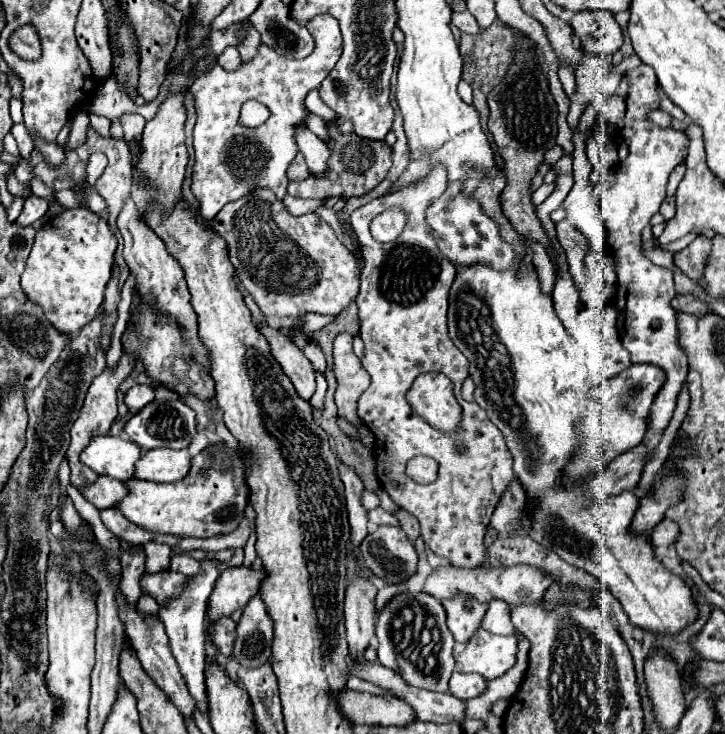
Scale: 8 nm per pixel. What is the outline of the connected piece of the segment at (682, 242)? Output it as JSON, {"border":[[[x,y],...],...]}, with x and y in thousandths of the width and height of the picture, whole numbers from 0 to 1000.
{"border":[[[952,317],[924,332],[913,334],[912,337],[917,342],[923,342],[926,345],[934,345],[946,338],[946,335],[949,335],[960,323],[961,320],[959,317]]]}

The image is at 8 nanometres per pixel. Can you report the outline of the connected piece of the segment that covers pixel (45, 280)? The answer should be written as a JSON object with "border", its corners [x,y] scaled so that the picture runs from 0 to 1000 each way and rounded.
{"border":[[[102,283],[88,289],[88,294],[80,294],[74,300],[66,300],[50,319],[50,330],[44,335],[44,343],[36,357],[36,368],[30,373],[30,395],[36,403],[55,414],[63,425],[63,433],[83,447],[88,455],[102,455],[110,447],[116,447],[121,439],[127,439],[141,417],[143,409],[143,392],[146,384],[154,376],[154,360],[157,360],[157,343],[160,343],[160,322],[149,311],[149,302],[124,289],[121,283]]]}

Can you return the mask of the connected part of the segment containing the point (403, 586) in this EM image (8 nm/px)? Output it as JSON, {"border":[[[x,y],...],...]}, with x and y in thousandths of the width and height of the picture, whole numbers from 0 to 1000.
{"border":[[[513,785],[512,790],[513,794],[520,800],[517,826],[519,839],[521,841],[523,834],[542,815],[542,812],[561,805],[561,790],[550,796],[530,793],[530,790],[524,790],[517,785]]]}

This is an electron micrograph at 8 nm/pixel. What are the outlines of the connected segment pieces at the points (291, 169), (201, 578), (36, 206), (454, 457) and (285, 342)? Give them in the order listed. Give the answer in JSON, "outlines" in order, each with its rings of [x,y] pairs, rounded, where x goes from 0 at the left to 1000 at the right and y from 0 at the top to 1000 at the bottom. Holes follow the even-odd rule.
{"outlines":[[[[411,210],[411,213],[400,221],[394,240],[397,240],[400,245],[419,245],[419,243],[428,240],[428,232],[425,232],[425,226],[422,226],[417,210]]],[[[290,760],[284,766],[276,766],[279,779],[273,785],[265,785],[259,801],[254,801],[251,812],[237,817],[229,828],[221,828],[221,845],[229,853],[229,864],[237,877],[237,891],[243,891],[243,902],[248,905],[248,916],[254,916],[259,940],[265,943],[270,959],[281,973],[287,973],[287,965],[281,959],[281,910],[284,910],[284,831],[287,831],[287,812],[292,809],[295,793],[301,787],[298,763]]],[[[44,264],[41,270],[36,270],[33,286],[25,294],[22,305],[28,305],[28,308],[44,308],[50,300],[58,300],[63,294],[63,286],[66,286],[66,278],[61,278],[61,272],[55,272],[52,267]]],[[[601,223],[593,232],[593,237],[585,245],[579,245],[579,251],[557,253],[535,267],[519,270],[486,292],[483,305],[494,322],[499,351],[505,357],[499,368],[499,379],[497,379],[499,387],[497,387],[497,401],[494,401],[497,458],[505,471],[502,485],[499,485],[499,501],[513,515],[508,531],[494,545],[494,564],[519,597],[516,624],[519,624],[519,646],[524,651],[527,665],[535,670],[535,676],[543,681],[546,689],[552,689],[554,695],[577,706],[582,717],[585,741],[604,757],[618,760],[621,768],[626,771],[654,774],[668,766],[668,755],[670,755],[668,728],[670,728],[670,717],[676,714],[679,698],[684,687],[690,684],[695,668],[712,649],[706,640],[706,619],[701,616],[695,605],[692,589],[673,572],[670,561],[659,550],[640,548],[634,540],[637,520],[646,512],[646,490],[640,490],[640,482],[634,482],[634,478],[623,469],[617,444],[618,395],[626,384],[629,365],[623,365],[621,354],[612,354],[612,349],[607,349],[601,330],[596,327],[596,322],[590,322],[590,305],[585,305],[585,283],[599,272],[599,267],[607,267],[612,256],[615,256],[615,229],[610,223]],[[535,283],[557,286],[563,292],[563,300],[560,300],[557,316],[546,324],[546,330],[527,332],[513,324],[510,302],[516,300],[519,292]],[[585,507],[607,507],[618,512],[626,523],[629,545],[637,553],[637,575],[634,575],[634,583],[623,591],[612,591],[596,583],[588,572],[568,569],[568,556],[560,548],[560,534],[566,531],[571,515]],[[577,619],[593,621],[604,629],[607,646],[599,659],[590,659],[590,662],[577,659],[560,646],[563,627]]],[[[356,441],[356,447],[372,463],[375,485],[383,490],[392,510],[403,518],[411,540],[419,545],[428,545],[436,534],[436,512],[433,512],[433,501],[430,501],[428,490],[386,450],[378,450],[378,447],[361,444],[361,441]]]]}

